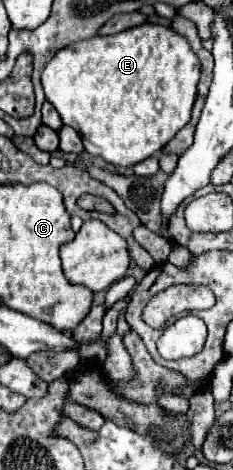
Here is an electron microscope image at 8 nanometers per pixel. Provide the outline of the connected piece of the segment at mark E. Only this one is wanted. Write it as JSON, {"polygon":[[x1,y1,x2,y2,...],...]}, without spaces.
{"polygon":[[142,24,142,26,136,26,136,28,128,28,124,32,118,32,118,34,110,34,110,36,94,36,90,40,84,40,84,42,76,42,76,44,70,44,66,48,62,48,44,68,42,72,42,88,44,88,44,94,46,94,46,100,58,110,62,122,70,128,74,128,76,132,80,132,82,136,82,142,84,142,84,148,94,154,94,156,100,156,104,158,106,162,112,162,116,166,134,166,138,162,142,162,144,158,148,156,154,156,164,144,168,144,176,132,180,128,184,128,184,124,190,120,190,114,192,114,192,106,194,106,194,100,196,100,196,86,198,86,198,78,200,78,200,62,196,58,196,54,192,52,190,44,186,42,186,38,182,38,178,32,174,32,172,28,166,28,166,26,160,26,160,24]]}

